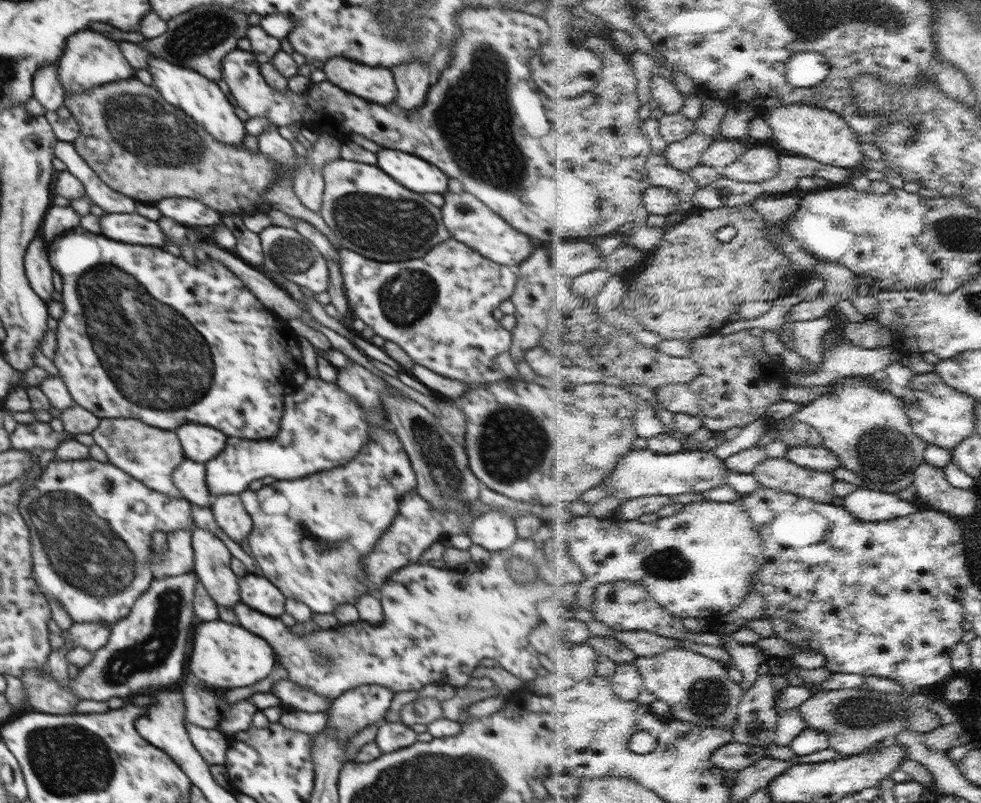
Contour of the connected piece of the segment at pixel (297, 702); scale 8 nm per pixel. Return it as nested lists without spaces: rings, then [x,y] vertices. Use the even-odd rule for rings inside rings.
[[[280,679],[274,682],[270,692],[280,699],[281,704],[293,706],[298,711],[320,713],[331,707],[332,698],[320,696],[313,690],[297,685],[294,681]]]

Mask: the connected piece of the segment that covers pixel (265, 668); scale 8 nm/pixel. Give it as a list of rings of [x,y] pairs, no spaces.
[[[220,618],[215,621],[197,621],[192,628],[192,642],[185,665],[188,674],[191,674],[198,682],[202,682],[207,688],[225,691],[228,688],[242,688],[252,686],[258,680],[266,678],[270,670],[276,664],[274,652],[260,636],[243,626],[232,626]]]

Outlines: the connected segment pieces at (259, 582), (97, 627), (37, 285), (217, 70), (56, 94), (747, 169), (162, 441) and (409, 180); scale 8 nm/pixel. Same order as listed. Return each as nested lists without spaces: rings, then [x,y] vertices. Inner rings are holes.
[[[250,572],[239,578],[239,598],[244,604],[270,617],[280,617],[285,612],[286,597],[262,574]]]
[[[105,622],[73,623],[69,628],[69,642],[74,647],[81,646],[92,653],[100,650],[109,639],[112,624]]]
[[[39,233],[28,245],[25,254],[25,273],[32,290],[48,305],[53,298],[54,284],[52,283],[53,268],[49,263],[48,244]]]
[[[201,4],[198,8],[191,8],[167,21],[167,29],[164,34],[156,38],[145,39],[141,43],[121,41],[119,44],[124,55],[126,65],[134,69],[147,69],[149,56],[164,58],[172,64],[195,70],[206,78],[218,82],[222,79],[221,64],[223,56],[237,48],[236,43],[246,36],[248,15],[219,4]]]
[[[59,61],[41,66],[33,78],[33,96],[47,112],[54,112],[64,105],[64,87],[59,81]]]
[[[762,143],[725,168],[725,176],[742,182],[766,182],[779,176],[784,153],[774,144]]]
[[[112,418],[101,419],[91,436],[94,444],[106,452],[109,462],[116,468],[152,490],[172,498],[183,498],[180,489],[173,483],[173,472],[186,456],[174,431],[148,426],[135,418]]]
[[[380,150],[378,166],[388,176],[396,178],[396,182],[400,182],[404,188],[414,190],[418,194],[447,192],[448,176],[442,170],[438,170],[436,166],[432,166],[412,154],[404,154],[400,150]]]

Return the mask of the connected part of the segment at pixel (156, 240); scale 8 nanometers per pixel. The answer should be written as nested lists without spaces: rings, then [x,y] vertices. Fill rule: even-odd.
[[[106,214],[100,217],[100,234],[106,238],[142,244],[142,246],[164,246],[170,244],[162,234],[160,226],[140,214]]]

